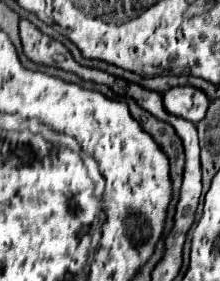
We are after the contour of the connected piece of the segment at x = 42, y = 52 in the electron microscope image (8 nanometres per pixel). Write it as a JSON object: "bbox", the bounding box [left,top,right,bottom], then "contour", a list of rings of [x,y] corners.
{"bbox":[19,19,71,69],"contour":[[[25,19],[19,21],[19,37],[21,37],[23,53],[27,55],[29,61],[37,65],[49,65],[49,67],[55,65],[55,67],[65,69],[65,61],[71,59],[67,55],[67,49],[61,43],[53,41],[51,37],[41,33],[33,23]]]}

